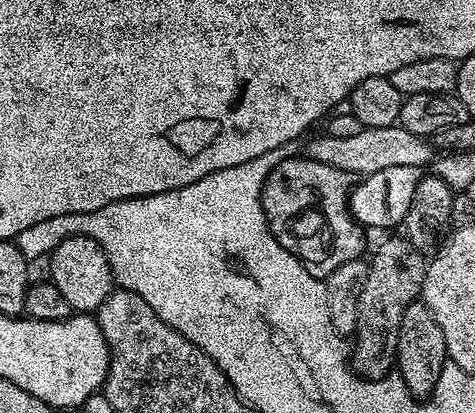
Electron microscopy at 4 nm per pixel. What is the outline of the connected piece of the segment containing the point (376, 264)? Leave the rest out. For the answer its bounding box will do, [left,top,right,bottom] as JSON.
[352,234,427,379]

